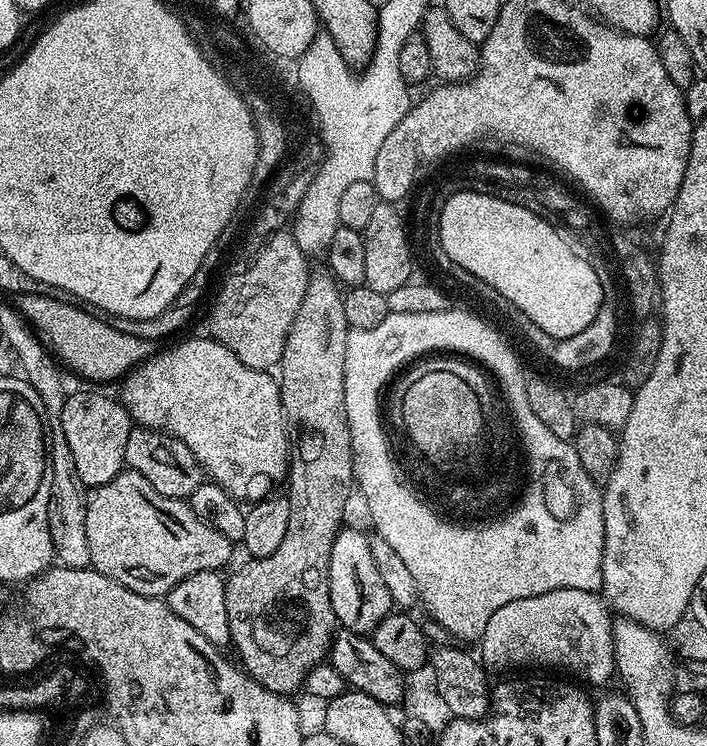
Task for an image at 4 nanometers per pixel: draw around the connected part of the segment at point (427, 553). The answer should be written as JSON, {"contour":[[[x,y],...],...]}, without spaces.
{"contour":[[[536,480],[536,484],[532,484],[532,488],[528,488],[528,500],[524,500],[524,504],[520,508],[520,512],[516,512],[513,516],[508,516],[508,520],[504,520],[504,524],[492,524],[492,528],[483,528],[474,532],[461,532],[458,538],[444,538],[448,540],[436,540],[429,538],[424,544],[396,544],[395,552],[398,558],[402,558],[402,562],[406,562],[410,574],[414,574],[414,582],[420,591],[419,599],[428,603],[428,608],[432,611],[432,616],[449,632],[452,636],[461,636],[464,640],[479,641],[480,635],[484,632],[486,622],[490,618],[490,614],[494,614],[494,610],[498,610],[498,606],[506,606],[506,602],[514,602],[518,598],[530,598],[538,594],[546,594],[550,590],[558,590],[559,588],[577,588],[578,590],[586,590],[587,592],[599,593],[603,589],[602,582],[602,558],[604,557],[604,515],[602,514],[602,506],[592,508],[592,504],[588,504],[588,508],[584,508],[584,512],[580,512],[580,520],[572,520],[572,524],[556,524],[556,520],[552,520],[552,516],[548,516],[548,512],[544,512],[544,496],[540,496],[540,492],[544,492],[544,480]]]}

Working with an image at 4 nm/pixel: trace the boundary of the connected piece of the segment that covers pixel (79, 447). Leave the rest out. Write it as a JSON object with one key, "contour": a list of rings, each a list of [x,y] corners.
{"contour":[[[104,390],[96,391],[100,392],[76,392],[73,396],[72,393],[65,395],[58,425],[58,430],[66,434],[66,446],[70,446],[70,454],[74,454],[74,470],[78,474],[81,485],[88,490],[110,482],[110,478],[125,471],[126,438],[130,438],[134,427],[132,416],[117,397],[115,400],[114,397],[107,396]]]}

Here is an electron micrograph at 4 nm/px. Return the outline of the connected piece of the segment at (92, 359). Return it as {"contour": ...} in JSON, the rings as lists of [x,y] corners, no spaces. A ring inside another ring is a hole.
{"contour":[[[39,291],[19,297],[18,310],[45,348],[67,371],[69,368],[70,371],[77,372],[82,379],[97,380],[100,383],[97,385],[104,386],[107,380],[119,381],[129,375],[133,368],[156,355],[157,341],[114,330],[114,326],[102,322],[102,318],[90,314],[87,307],[69,302],[56,294],[44,295],[43,291]]]}

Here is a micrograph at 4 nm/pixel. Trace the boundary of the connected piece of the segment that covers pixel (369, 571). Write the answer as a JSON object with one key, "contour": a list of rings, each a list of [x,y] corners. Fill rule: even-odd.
{"contour":[[[341,527],[330,550],[330,602],[334,606],[336,622],[341,629],[371,634],[393,611],[394,605],[390,598],[390,590],[386,590],[386,585],[378,574],[378,566],[374,566],[369,537],[363,536],[356,528],[348,527]]]}

